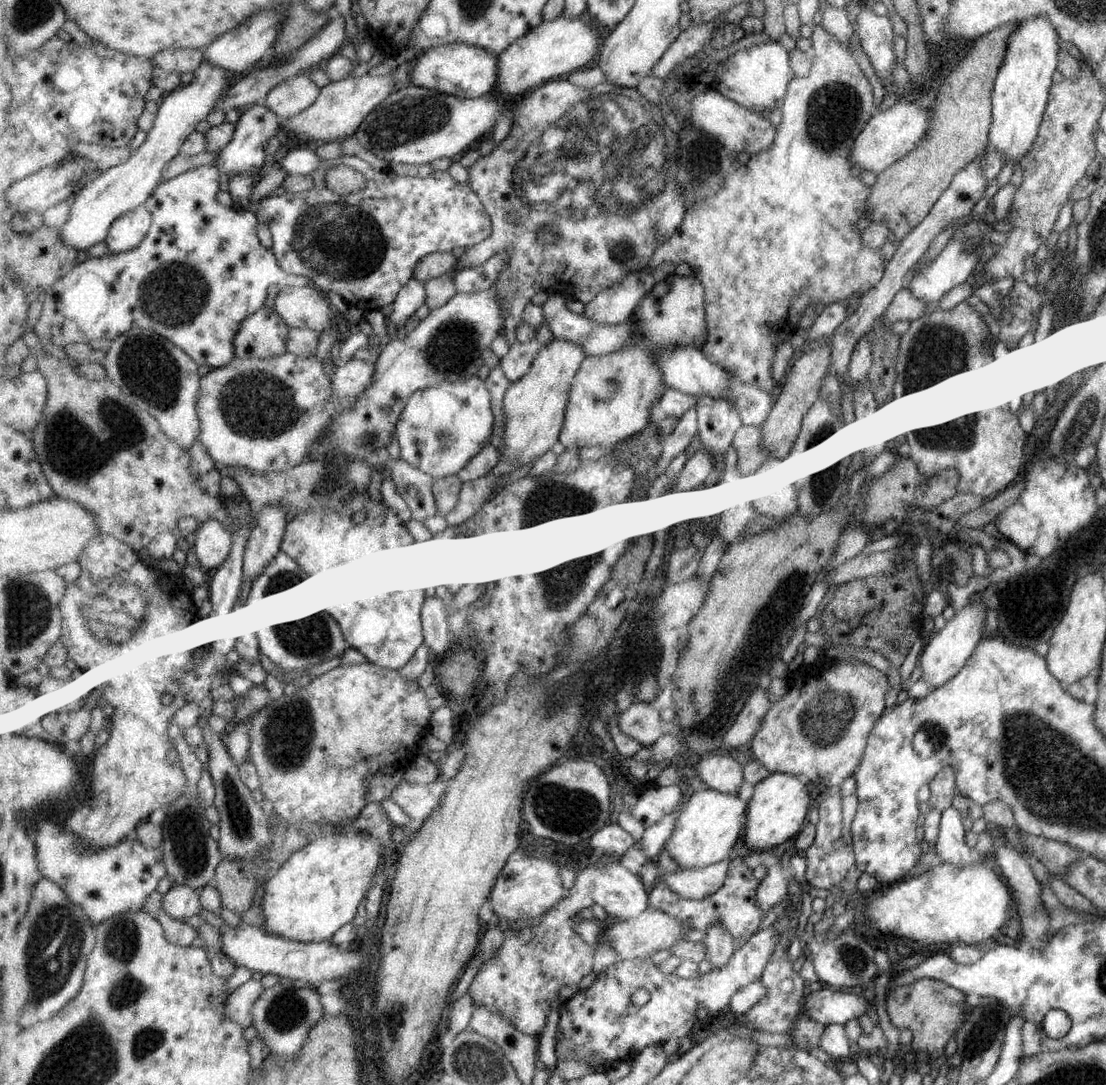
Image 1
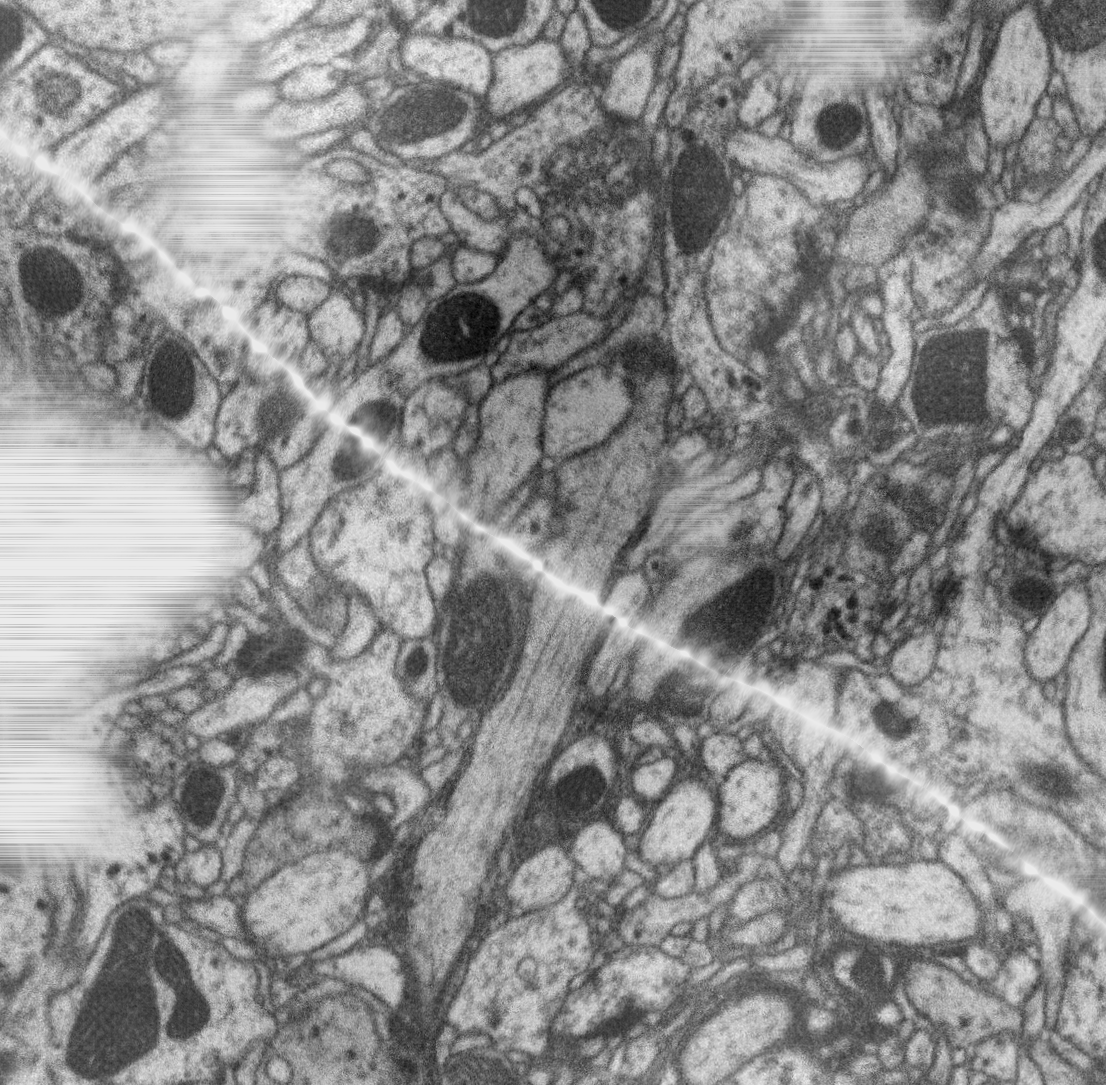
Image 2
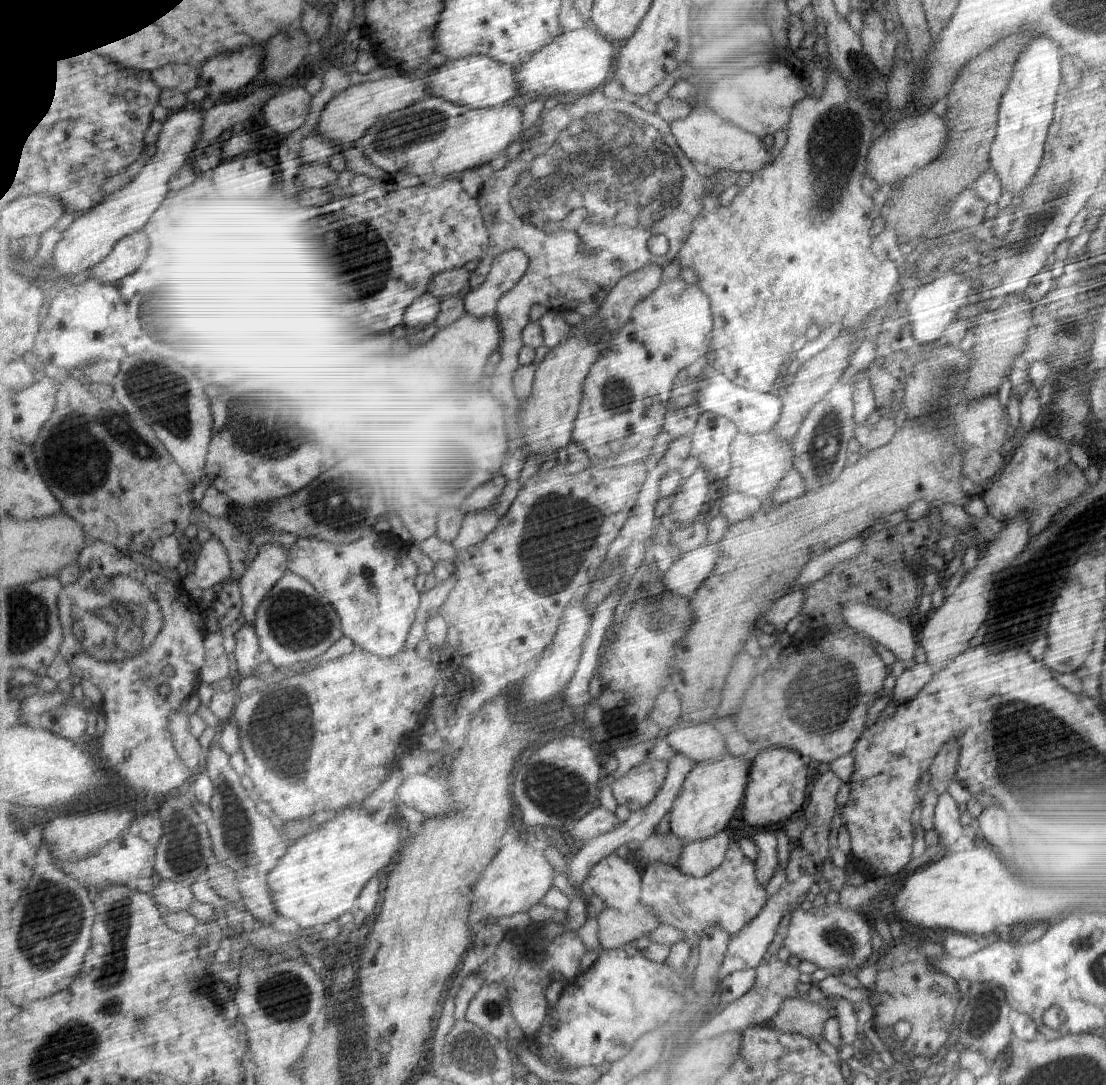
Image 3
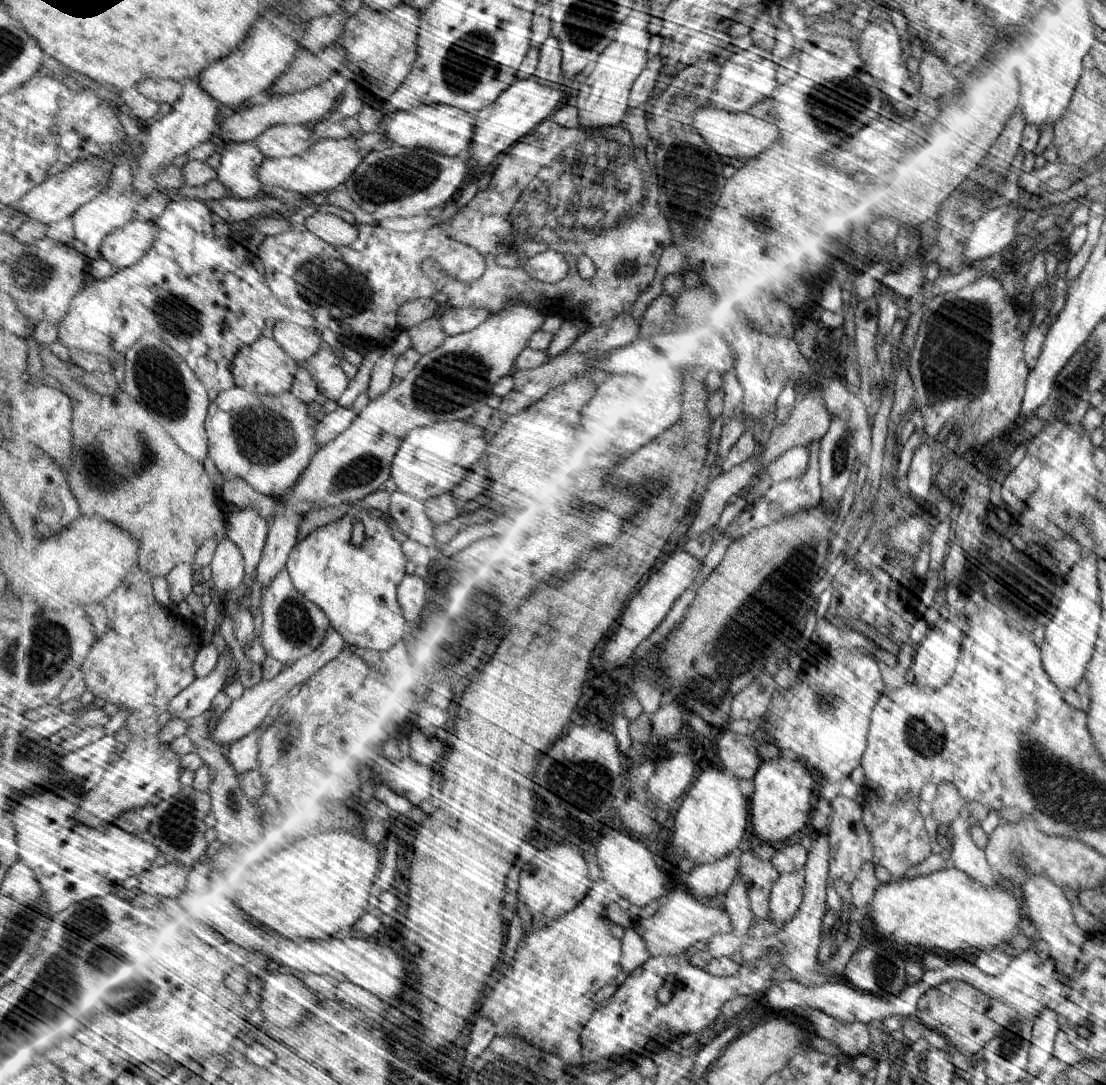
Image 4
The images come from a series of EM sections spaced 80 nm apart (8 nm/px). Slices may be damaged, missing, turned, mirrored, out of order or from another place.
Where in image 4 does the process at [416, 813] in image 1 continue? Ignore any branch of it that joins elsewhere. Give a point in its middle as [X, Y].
[416, 783]

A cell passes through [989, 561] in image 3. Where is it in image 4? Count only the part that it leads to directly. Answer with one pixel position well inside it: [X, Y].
[936, 659]

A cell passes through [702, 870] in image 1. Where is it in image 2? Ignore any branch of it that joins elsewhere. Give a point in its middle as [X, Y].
[682, 881]

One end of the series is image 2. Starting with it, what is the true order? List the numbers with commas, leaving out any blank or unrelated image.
2, 4, 1, 3

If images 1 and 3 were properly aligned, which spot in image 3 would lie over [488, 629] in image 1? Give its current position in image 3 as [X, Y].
[481, 608]

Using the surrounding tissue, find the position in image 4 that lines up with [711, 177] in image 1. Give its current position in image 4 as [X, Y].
[701, 184]

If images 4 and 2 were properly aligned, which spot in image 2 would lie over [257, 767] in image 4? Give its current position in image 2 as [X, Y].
[276, 756]

